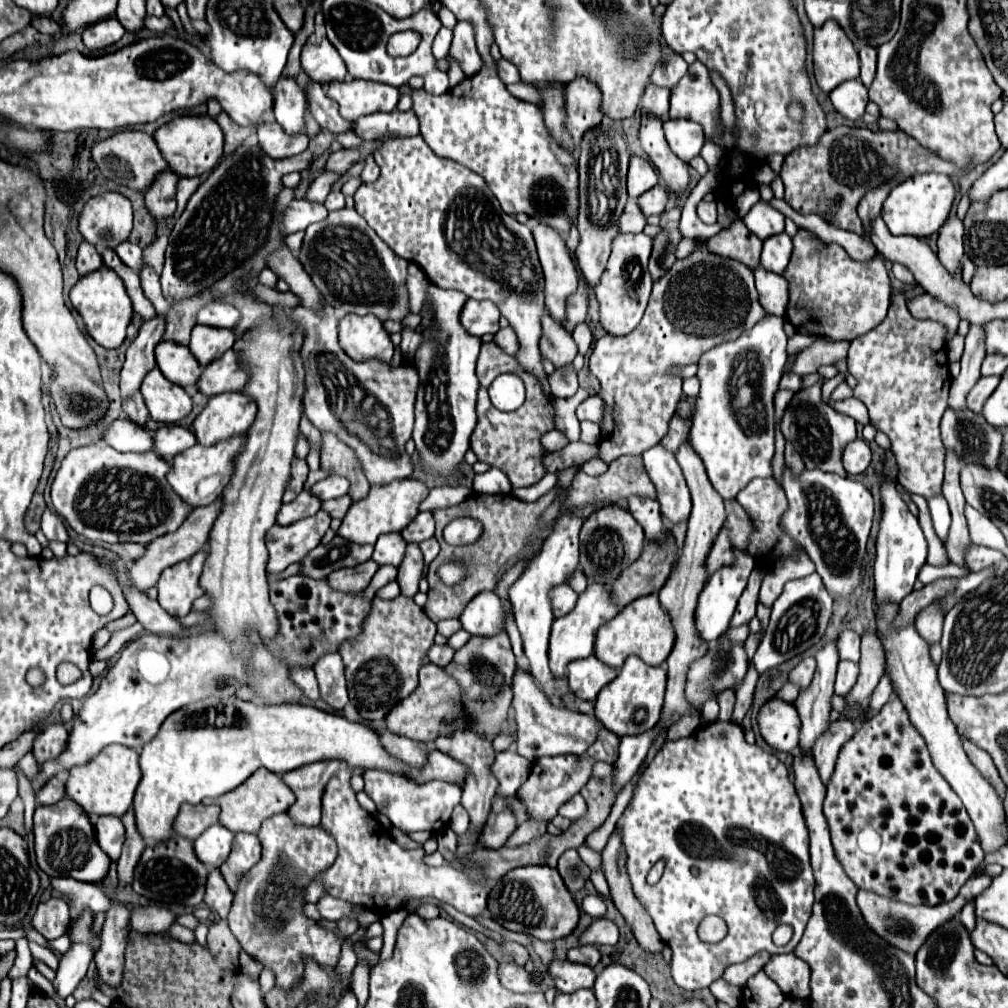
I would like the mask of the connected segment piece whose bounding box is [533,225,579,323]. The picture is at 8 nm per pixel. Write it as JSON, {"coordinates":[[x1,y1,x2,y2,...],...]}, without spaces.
{"coordinates":[[537,225,533,229,533,237,545,277,545,307,549,315,561,323,561,319,565,319,567,297,577,291,579,271,569,249,565,247,563,237,557,231]]}

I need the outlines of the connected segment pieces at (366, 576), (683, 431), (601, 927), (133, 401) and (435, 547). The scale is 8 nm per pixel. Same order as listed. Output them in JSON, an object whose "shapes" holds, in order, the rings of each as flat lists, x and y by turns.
{"shapes":[[[365,561,353,569,347,567,341,571,333,571,333,575,329,575,329,587,345,593,361,593,369,585,377,569,379,565,375,561]],[[687,399,691,403,691,417,685,419,685,417,679,417,677,413,673,415,673,419,669,421,669,431,667,435,661,439,661,445,671,451,671,453,677,453,677,449,681,447,681,443,687,441,689,437,689,429,693,425,693,415,695,415,695,401,693,399]],[[595,919,587,931,579,937,581,945,615,945,619,941,619,927,607,919]],[[141,393,133,395,131,399,127,399,123,411,125,411,125,415,127,415,127,419,129,419,131,423,137,423,139,427,145,427,145,421,147,421,147,417,149,417,149,411,147,411,147,407,145,407,145,403,143,403]],[[433,537,433,539,423,541,423,543,421,543,421,551,423,551,423,555,425,555,425,563,429,565,429,563,437,557,437,553,439,553,439,543,437,543,437,539]]]}

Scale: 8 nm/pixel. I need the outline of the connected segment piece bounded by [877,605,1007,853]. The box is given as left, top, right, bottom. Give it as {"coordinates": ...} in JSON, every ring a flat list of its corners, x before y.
{"coordinates":[[885,605,881,617,877,619,877,629,885,635,887,667,893,677,893,687,897,689,899,699,905,705,911,723,927,741,927,747,931,751,931,759,933,759,937,771,947,779,947,783,953,787,953,791,961,797,961,801,977,829,983,851,995,853,1003,845,1007,845,1007,825,1005,825,1003,801,997,795,997,791,993,787,989,787,987,779,975,769,975,765,969,761,969,757,963,751,961,737,959,737,957,729,953,727,953,721,947,715,945,691,937,681,937,667,931,663,929,645,921,639,921,635,917,633,915,627,891,631,891,623,897,617,897,613,899,613,899,607]]}

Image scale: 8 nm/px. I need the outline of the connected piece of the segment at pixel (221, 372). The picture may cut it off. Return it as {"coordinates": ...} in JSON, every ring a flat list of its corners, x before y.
{"coordinates":[[229,349,219,359,203,367,203,373,197,381,197,391,207,397,213,397,225,391,239,391,243,389,245,379,247,375,241,371,237,363,237,355]]}

